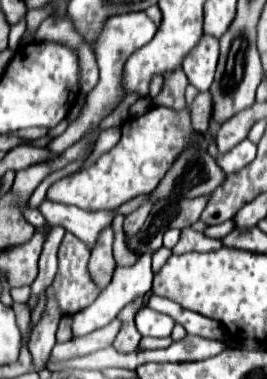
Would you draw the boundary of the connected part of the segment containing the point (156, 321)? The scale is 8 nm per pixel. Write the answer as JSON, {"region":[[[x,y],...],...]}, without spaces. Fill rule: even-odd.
{"region":[[[144,306],[136,314],[136,328],[142,336],[154,336],[154,338],[166,338],[170,336],[174,328],[174,320],[162,312],[156,312],[148,306]]]}

